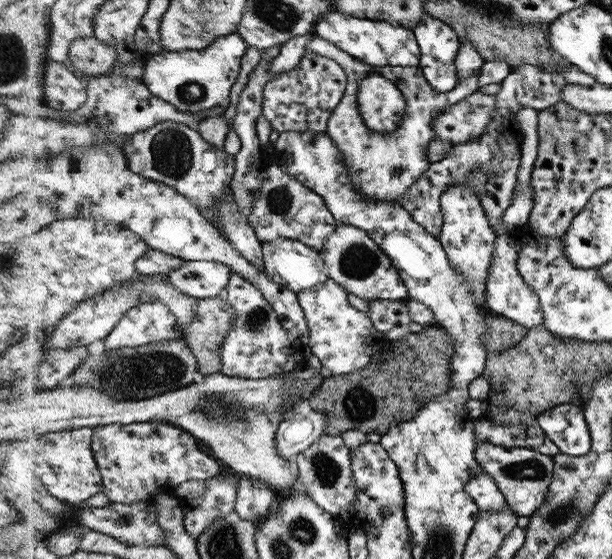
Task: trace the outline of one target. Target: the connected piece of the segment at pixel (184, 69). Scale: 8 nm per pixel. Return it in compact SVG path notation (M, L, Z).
M234 33L218 39L202 51L164 51L148 56L144 83L156 96L173 103L182 111L208 113L214 107L224 107L226 111L232 105L232 89L242 73L244 55L248 53L249 46L240 33Z

